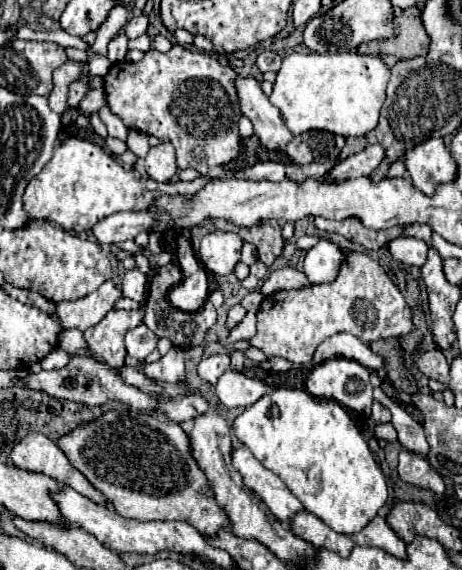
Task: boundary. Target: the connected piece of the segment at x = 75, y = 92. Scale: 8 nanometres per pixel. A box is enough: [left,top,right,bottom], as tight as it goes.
[67,81,90,107]

